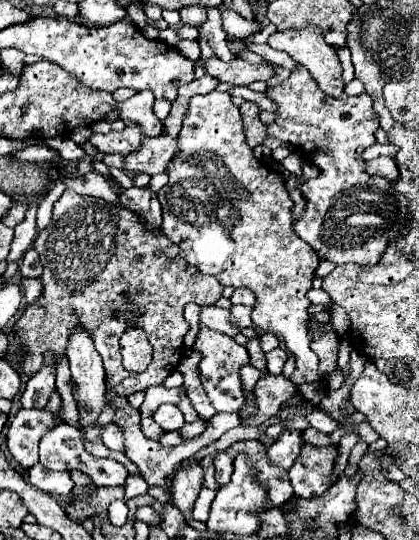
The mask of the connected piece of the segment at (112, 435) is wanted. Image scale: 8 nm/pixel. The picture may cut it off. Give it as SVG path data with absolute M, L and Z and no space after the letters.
M108 423L104 425L104 435L102 435L102 443L112 449L112 451L122 451L124 449L124 431L114 425L114 423Z

